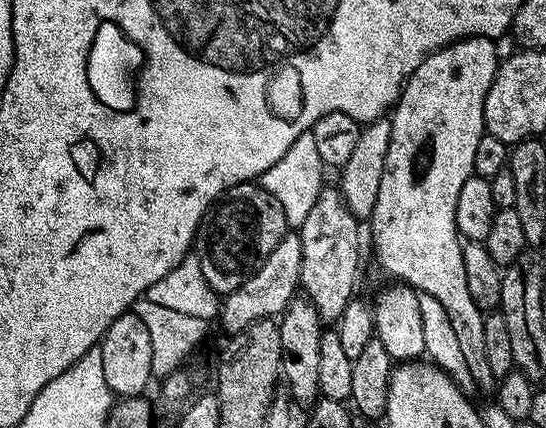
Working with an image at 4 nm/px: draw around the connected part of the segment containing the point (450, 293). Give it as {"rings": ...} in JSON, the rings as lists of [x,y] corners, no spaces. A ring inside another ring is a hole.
{"rings":[[[484,36],[458,40],[439,52],[430,53],[406,81],[389,117],[392,138],[388,142],[384,174],[380,178],[380,194],[376,194],[376,206],[368,218],[370,236],[374,239],[374,256],[379,266],[394,279],[391,281],[405,282],[411,289],[439,300],[453,321],[477,391],[490,394],[497,393],[499,377],[492,374],[492,366],[488,363],[483,309],[479,308],[472,294],[468,294],[463,241],[456,226],[456,198],[460,198],[460,186],[464,186],[474,171],[472,158],[476,154],[476,142],[480,142],[484,135],[484,98],[500,63],[498,48],[494,44],[497,43],[493,39]]]}

